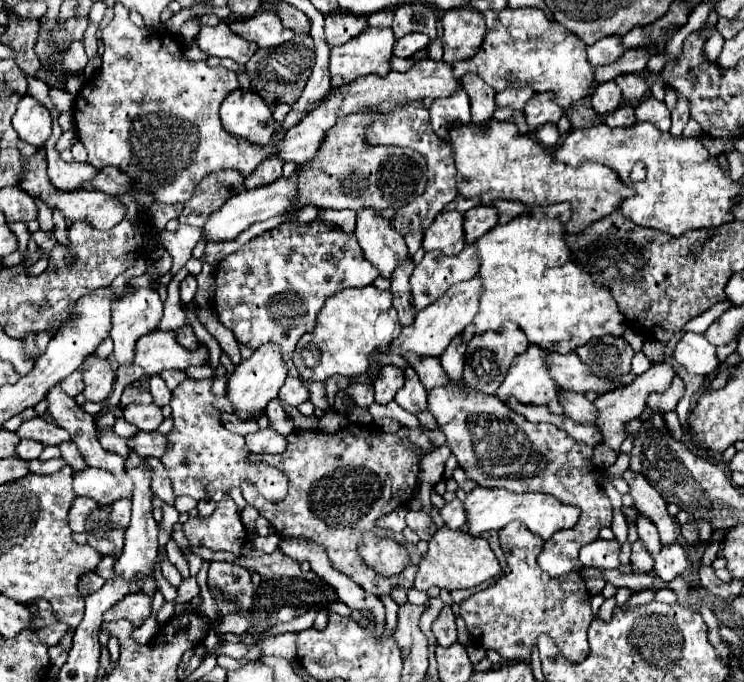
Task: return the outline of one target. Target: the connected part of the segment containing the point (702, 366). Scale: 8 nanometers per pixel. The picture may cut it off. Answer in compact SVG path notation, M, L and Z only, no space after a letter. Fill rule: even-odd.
M685 333L683 339L675 345L673 357L693 375L707 377L719 367L717 347L707 341L705 333Z

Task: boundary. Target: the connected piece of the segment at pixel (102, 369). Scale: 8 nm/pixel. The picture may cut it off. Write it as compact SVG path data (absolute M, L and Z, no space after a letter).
M91 355L85 359L83 369L85 369L83 371L83 381L85 381L83 395L85 395L85 399L93 401L93 403L103 403L111 395L113 381L115 381L115 373L113 373L109 361Z

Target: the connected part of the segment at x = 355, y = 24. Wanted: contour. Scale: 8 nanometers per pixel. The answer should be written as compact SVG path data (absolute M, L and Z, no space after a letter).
M333 13L325 17L325 41L329 47L337 47L347 43L351 37L359 35L367 27L365 17L357 17L351 13Z

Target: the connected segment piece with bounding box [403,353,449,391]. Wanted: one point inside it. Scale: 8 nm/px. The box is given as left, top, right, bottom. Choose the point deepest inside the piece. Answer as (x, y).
(429, 369)

